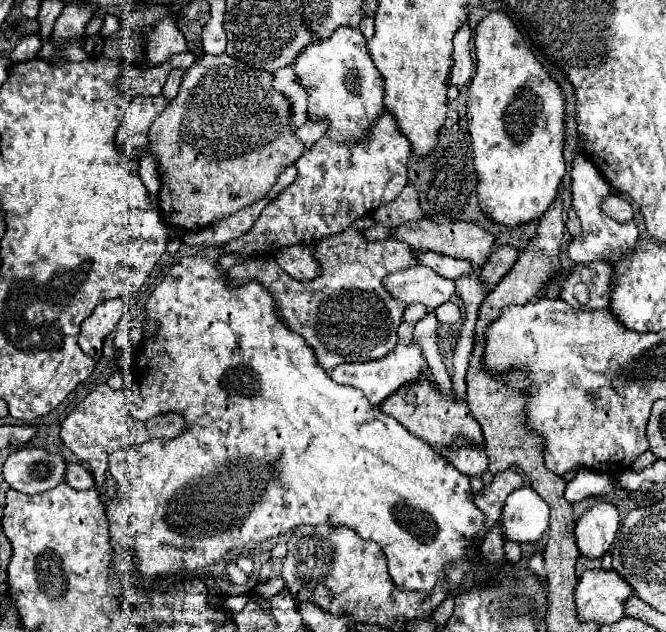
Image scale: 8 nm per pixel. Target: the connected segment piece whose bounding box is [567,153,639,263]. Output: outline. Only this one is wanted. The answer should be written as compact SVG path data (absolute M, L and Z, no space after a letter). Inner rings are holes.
M579 153L573 159L571 193L573 193L573 207L581 219L581 233L577 237L573 237L567 245L567 255L571 261L575 261L575 263L581 263L581 261L589 263L589 261L597 261L597 259L615 261L617 257L625 255L625 251L633 251L633 245L639 239L639 231L637 231L635 223L633 221L617 223L603 215L599 205L607 195L611 195L611 187L603 179L603 175L597 171L597 167Z

